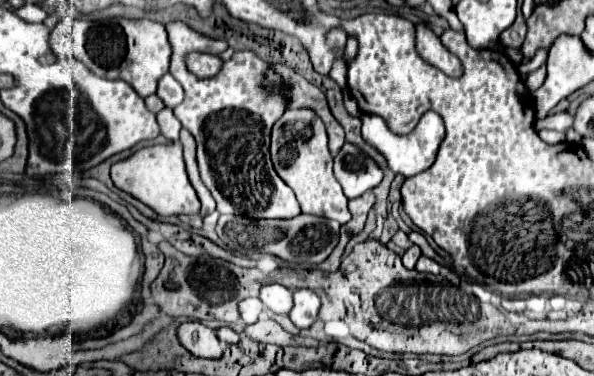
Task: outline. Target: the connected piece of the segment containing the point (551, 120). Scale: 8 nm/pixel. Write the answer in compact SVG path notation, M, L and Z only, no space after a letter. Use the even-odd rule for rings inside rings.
M566 111L556 113L556 115L548 115L544 119L536 119L534 123L534 131L542 131L542 129L554 129L554 131L566 131L568 127L572 127L574 117L570 117Z

